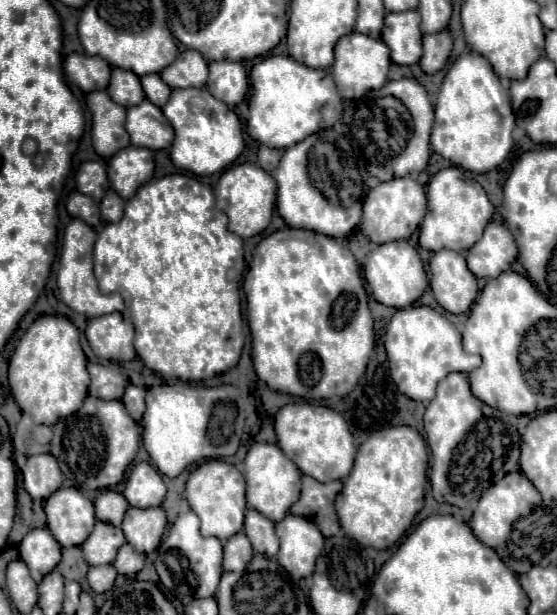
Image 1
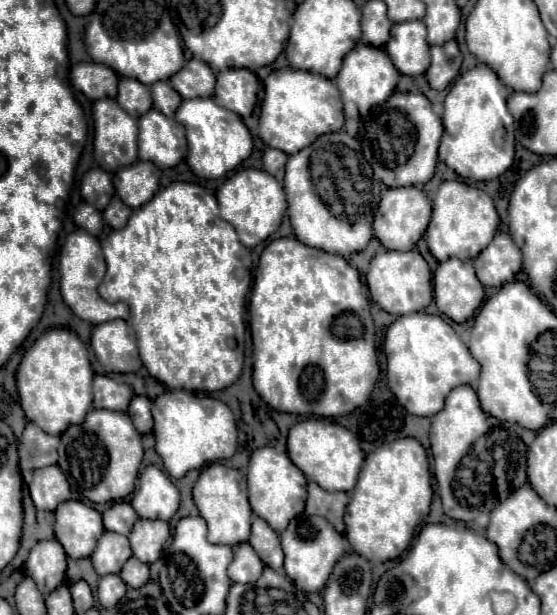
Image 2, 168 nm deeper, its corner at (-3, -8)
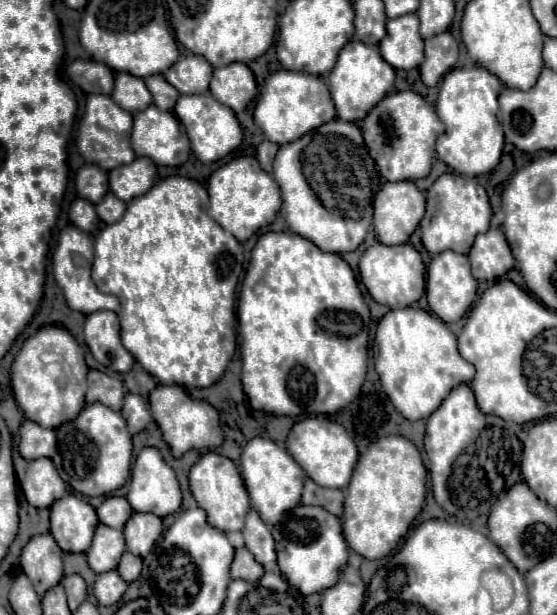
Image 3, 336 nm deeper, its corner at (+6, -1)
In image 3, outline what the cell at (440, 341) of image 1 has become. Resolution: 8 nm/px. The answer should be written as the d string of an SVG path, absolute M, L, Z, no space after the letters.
M399 308L387 312L379 326L375 344L379 354L375 358L375 370L381 386L387 392L393 406L409 420L425 420L443 398L447 398L453 386L469 384L473 380L473 364L465 362L457 352L457 338L441 322L441 318L421 308Z

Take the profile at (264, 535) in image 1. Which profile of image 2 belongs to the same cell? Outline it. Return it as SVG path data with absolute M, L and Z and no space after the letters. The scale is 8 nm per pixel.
M254 517L254 521L252 521L250 545L254 547L254 551L258 553L258 557L262 559L264 565L272 567L274 571L278 571L282 567L284 553L280 547L278 533L274 529L270 529L270 525L266 525L266 521L262 521L260 517Z

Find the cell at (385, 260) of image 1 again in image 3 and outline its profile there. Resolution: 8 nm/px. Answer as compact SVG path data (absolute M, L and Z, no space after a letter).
M411 244L369 246L359 260L359 274L373 300L389 308L411 306L425 294L425 264Z

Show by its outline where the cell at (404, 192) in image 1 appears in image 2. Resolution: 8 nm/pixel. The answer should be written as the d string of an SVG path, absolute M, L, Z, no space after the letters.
M398 187L386 189L378 203L378 213L374 215L374 235L386 249L396 251L410 251L416 247L418 239L424 235L432 213L432 201L426 197L424 191L416 187Z

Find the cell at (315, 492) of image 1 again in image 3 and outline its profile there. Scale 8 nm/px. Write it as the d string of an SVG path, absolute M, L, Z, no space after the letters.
M307 478L305 480L305 488L303 488L303 504L321 506L321 508L329 510L331 514L341 516L341 510L343 510L343 492L341 490L331 490L331 488L317 486L311 478Z

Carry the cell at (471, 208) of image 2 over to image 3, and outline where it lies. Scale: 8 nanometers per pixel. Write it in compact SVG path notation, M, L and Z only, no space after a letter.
M443 174L427 190L427 212L421 220L421 240L431 256L441 250L453 250L457 254L469 254L473 240L479 232L489 230L491 204L485 188L461 174Z

